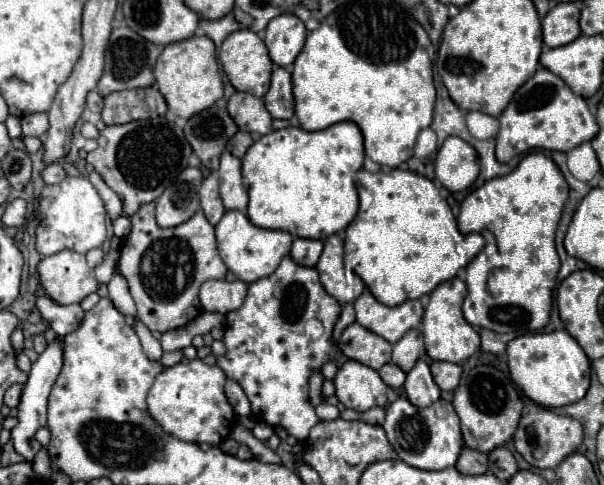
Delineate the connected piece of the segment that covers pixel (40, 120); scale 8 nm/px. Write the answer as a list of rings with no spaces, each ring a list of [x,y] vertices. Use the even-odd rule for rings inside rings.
[[[45,112],[23,116],[21,124],[23,124],[23,136],[37,136],[37,138],[41,138],[49,130],[49,120],[47,120]]]

